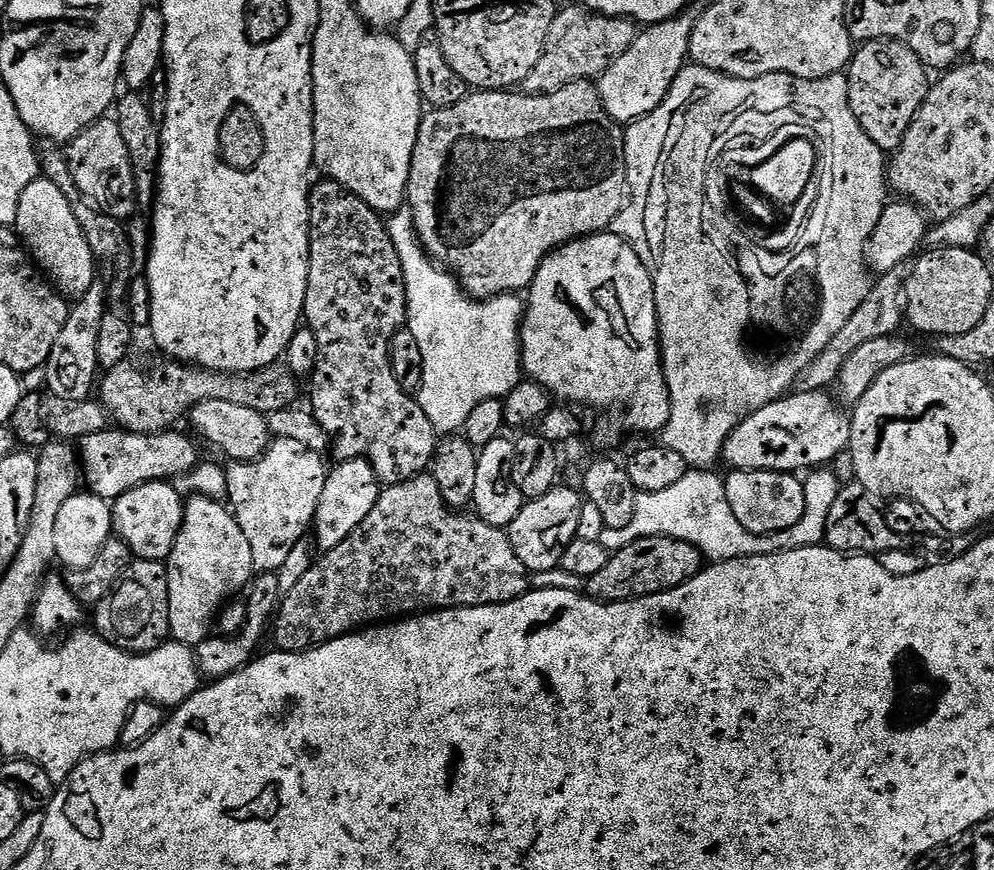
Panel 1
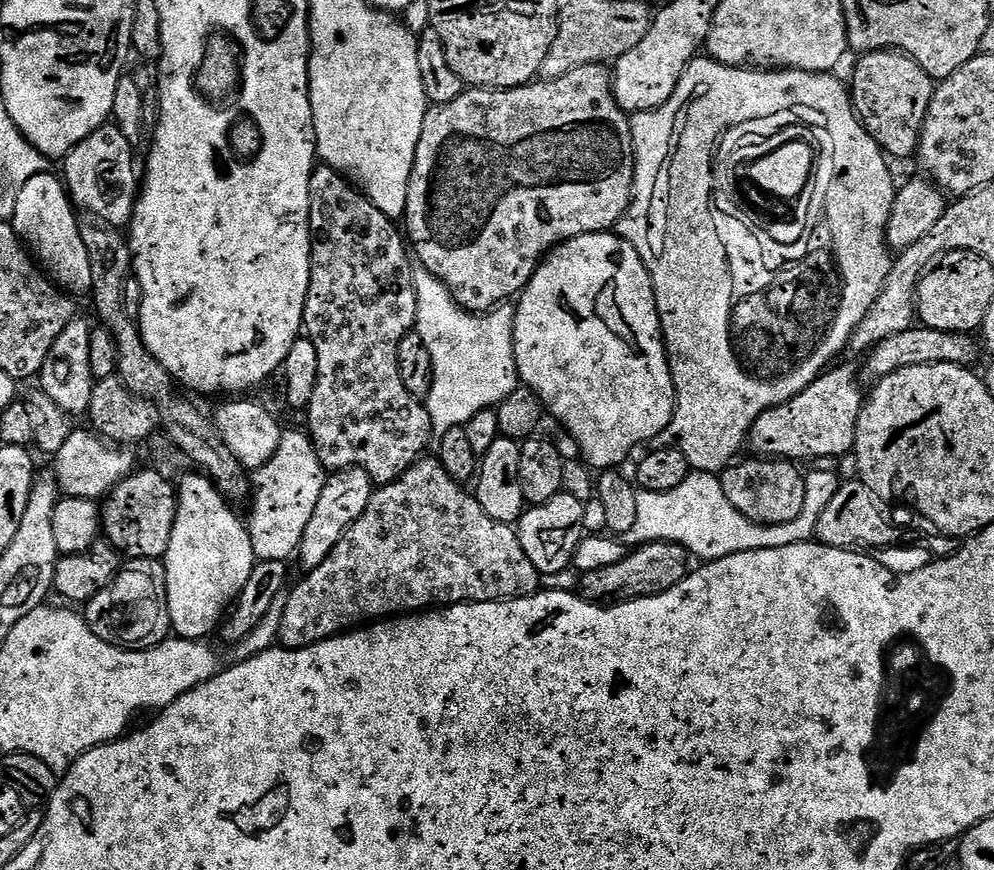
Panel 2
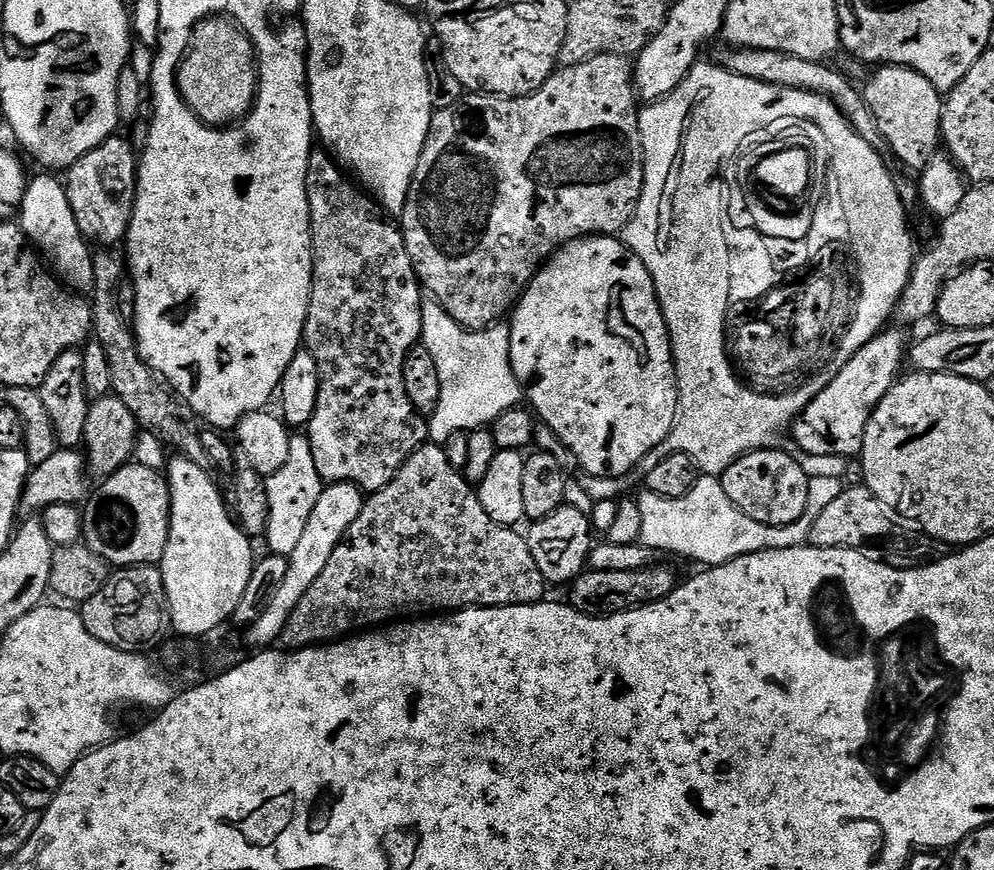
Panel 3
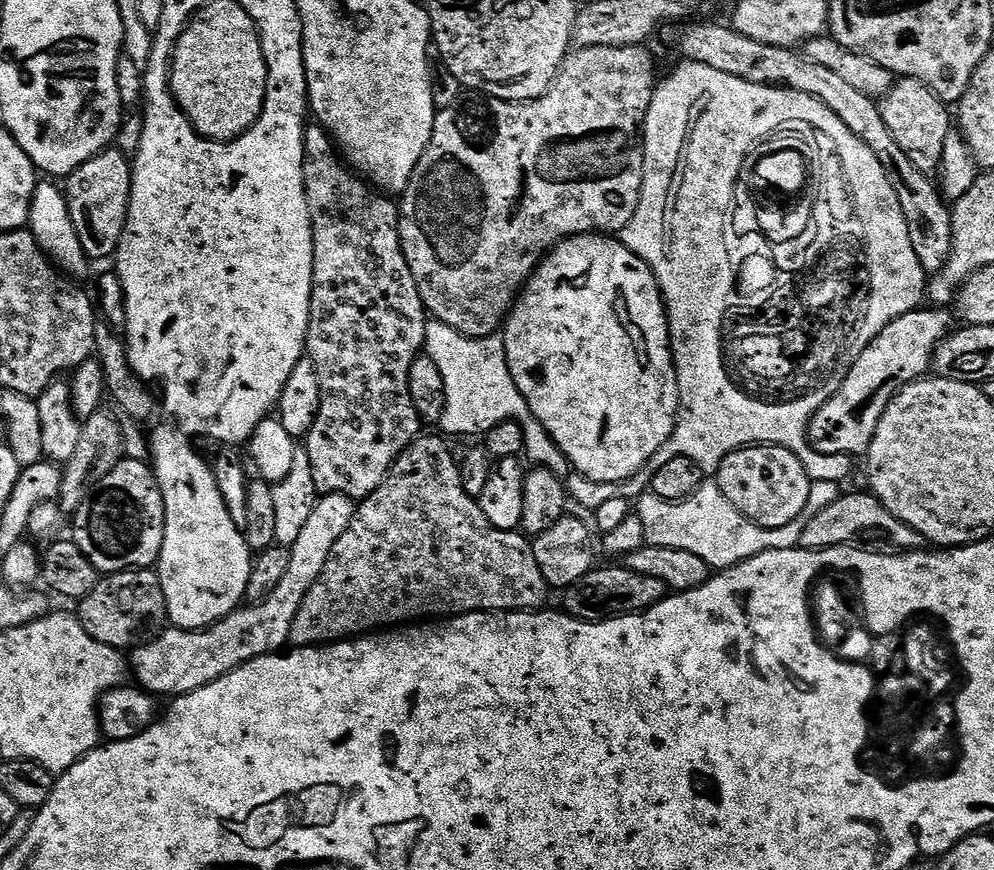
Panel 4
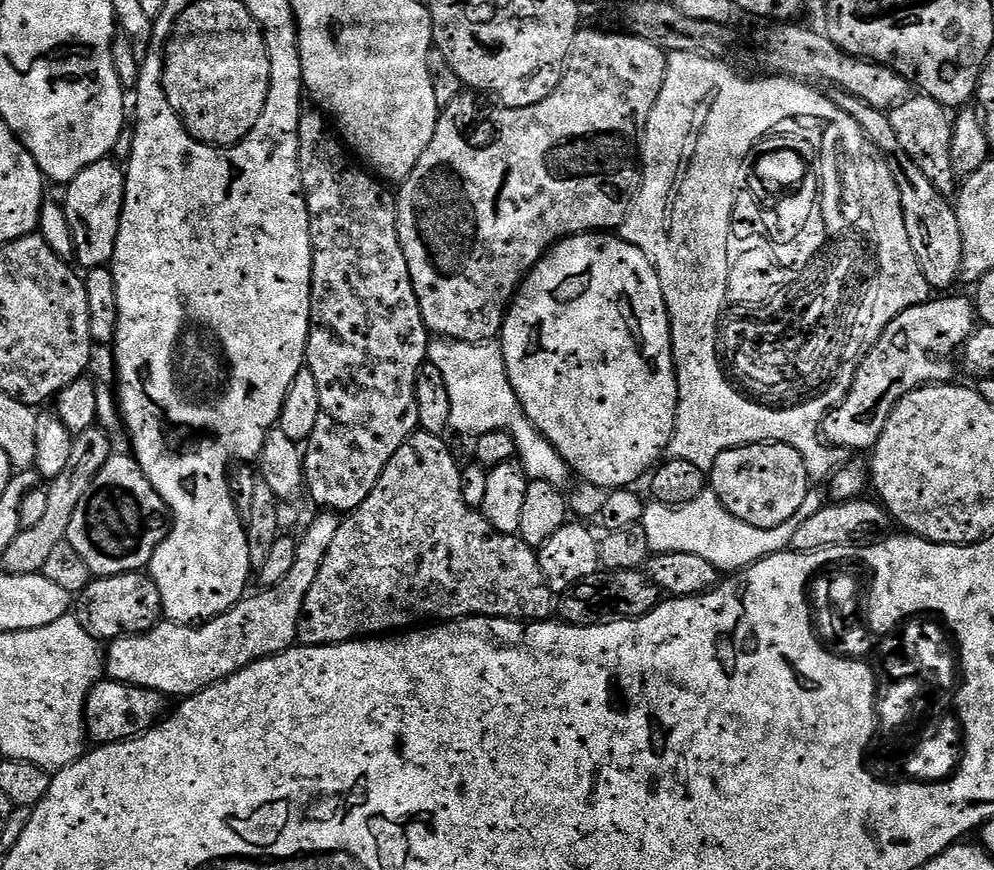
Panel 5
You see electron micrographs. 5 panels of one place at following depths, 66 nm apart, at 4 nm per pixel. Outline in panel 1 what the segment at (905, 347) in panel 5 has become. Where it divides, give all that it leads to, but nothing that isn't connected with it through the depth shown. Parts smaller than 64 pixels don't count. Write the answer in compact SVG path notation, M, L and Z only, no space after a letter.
M793 391L779 400L762 406L757 412L751 412L740 425L733 430L730 438L724 443L723 463L729 469L741 472L742 470L770 470L771 472L799 473L803 470L815 470L821 466L831 465L840 455L849 451L852 442L851 415L835 399L823 392Z

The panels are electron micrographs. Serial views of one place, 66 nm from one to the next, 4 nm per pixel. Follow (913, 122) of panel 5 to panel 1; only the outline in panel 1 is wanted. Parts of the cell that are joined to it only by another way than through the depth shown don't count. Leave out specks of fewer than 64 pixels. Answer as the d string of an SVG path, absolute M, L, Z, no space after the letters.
M866 40L853 51L846 75L850 110L858 126L866 130L866 138L870 138L870 142L884 153L897 152L918 110L922 110L922 102L926 102L928 97L929 69L920 61L918 54L902 42Z

